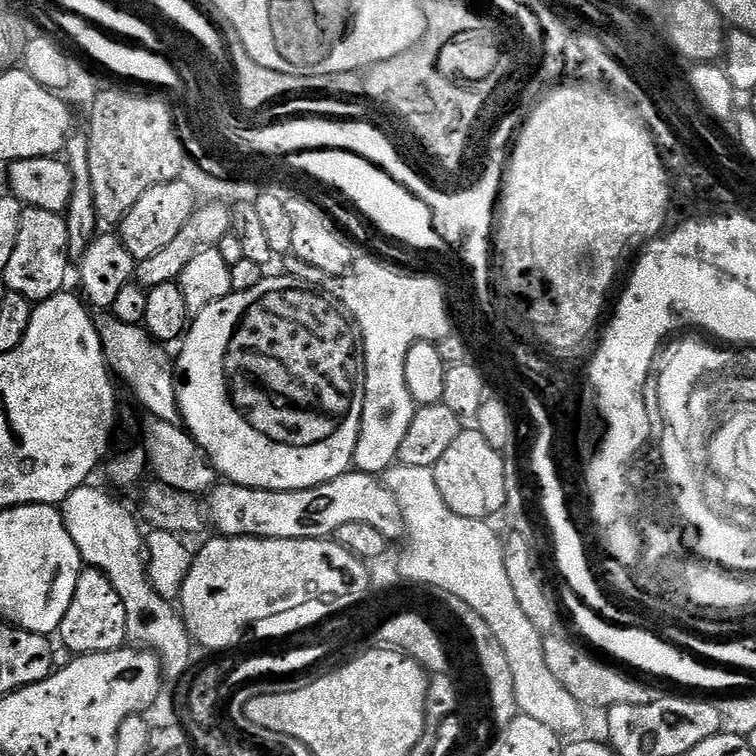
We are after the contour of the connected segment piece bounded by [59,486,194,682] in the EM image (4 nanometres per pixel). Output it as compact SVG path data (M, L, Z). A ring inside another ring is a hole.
M92 487L74 490L59 505L66 530L70 530L74 546L78 546L81 561L87 567L97 568L102 574L106 574L106 578L110 578L110 586L118 590L118 598L122 598L122 606L126 606L128 640L159 656L165 681L180 680L192 664L194 641L188 627L184 625L183 615L178 611L177 605L162 598L162 594L158 594L158 590L154 590L148 580L146 536L143 531L140 533L141 521L136 521L111 496L111 491L103 492L100 488Z

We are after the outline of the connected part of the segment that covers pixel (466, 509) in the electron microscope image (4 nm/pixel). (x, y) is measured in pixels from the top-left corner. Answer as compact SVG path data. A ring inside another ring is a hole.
M462 430L458 434L454 446L450 446L450 450L446 450L446 454L442 454L442 458L438 458L434 471L438 482L438 490L442 490L442 498L446 498L446 506L450 506L450 510L454 510L454 514L462 514L462 518L488 520L493 518L492 516L498 515L500 511L503 513L506 508L505 457L498 450L494 450L494 446L490 446L490 442L486 442L486 438L482 438L482 434L478 430L471 431Z

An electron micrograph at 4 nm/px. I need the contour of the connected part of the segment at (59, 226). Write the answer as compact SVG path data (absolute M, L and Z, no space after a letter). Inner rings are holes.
M25 207L18 229L18 243L14 246L14 255L2 274L3 283L8 285L8 291L22 294L33 302L48 300L51 296L65 291L68 264L70 265L68 231L64 216L50 210Z

